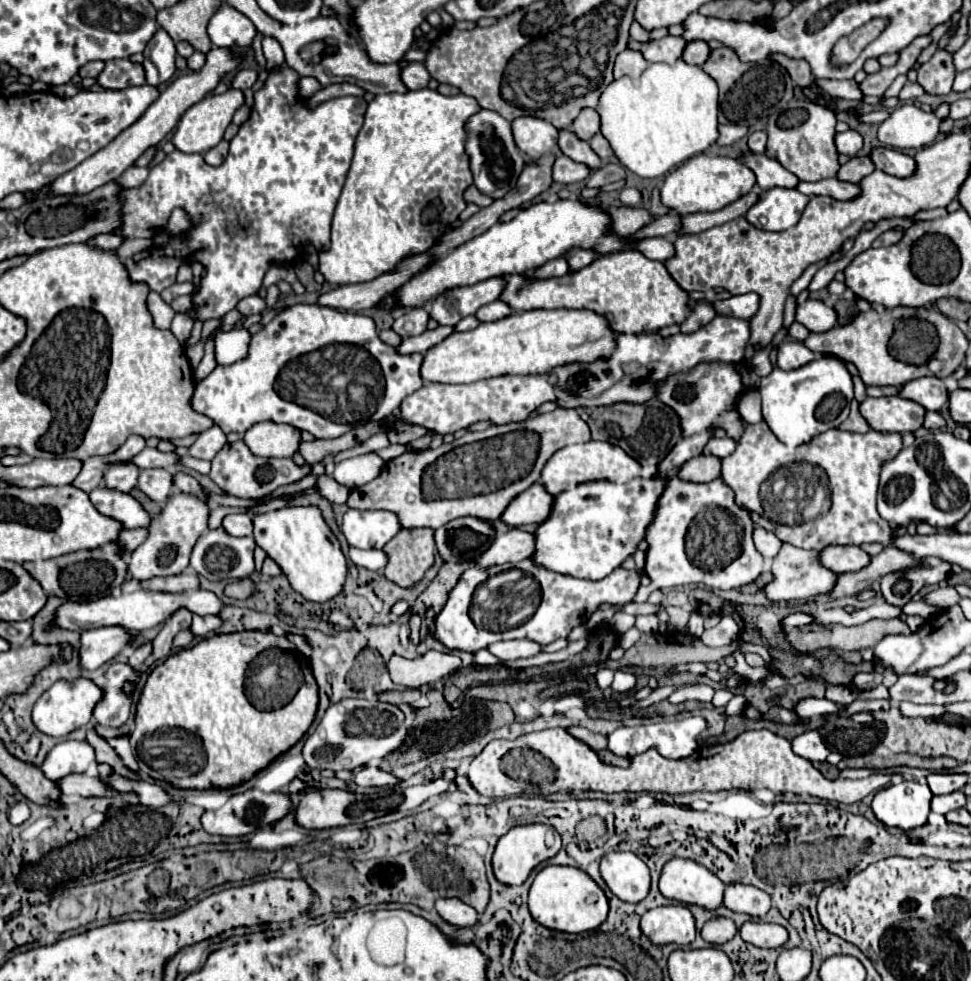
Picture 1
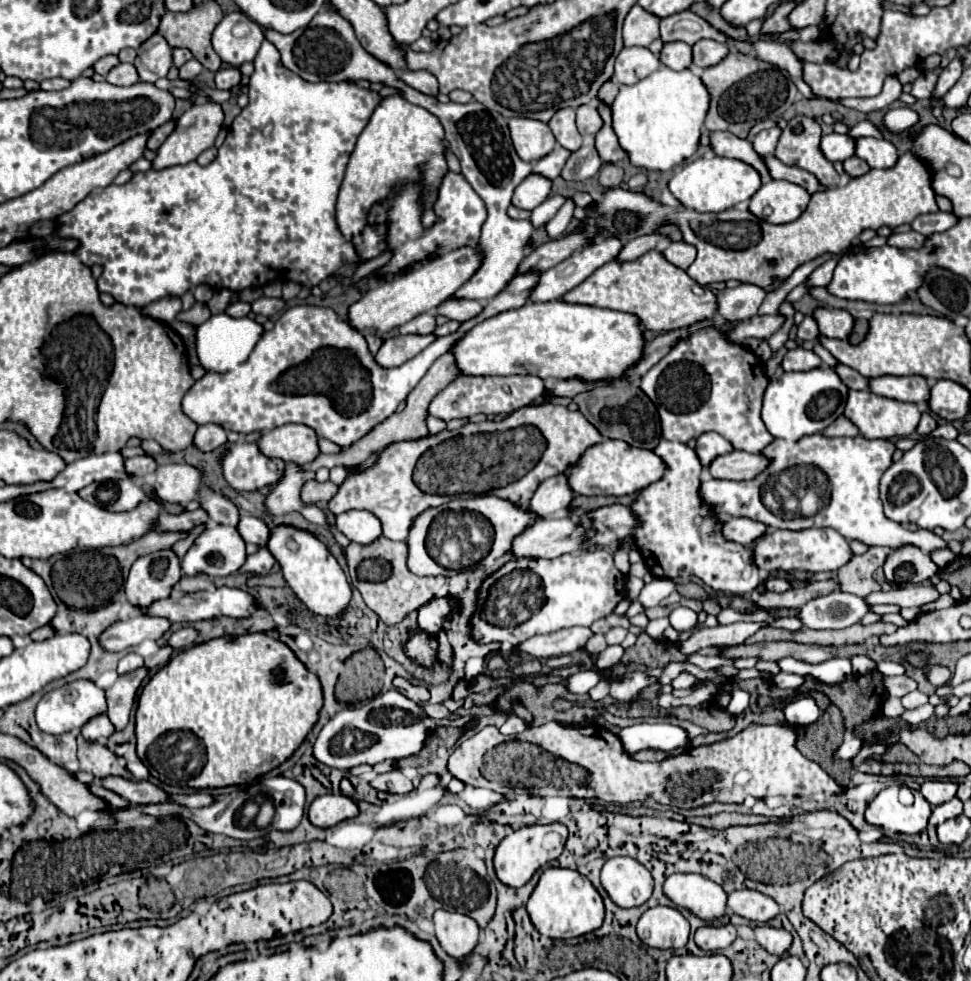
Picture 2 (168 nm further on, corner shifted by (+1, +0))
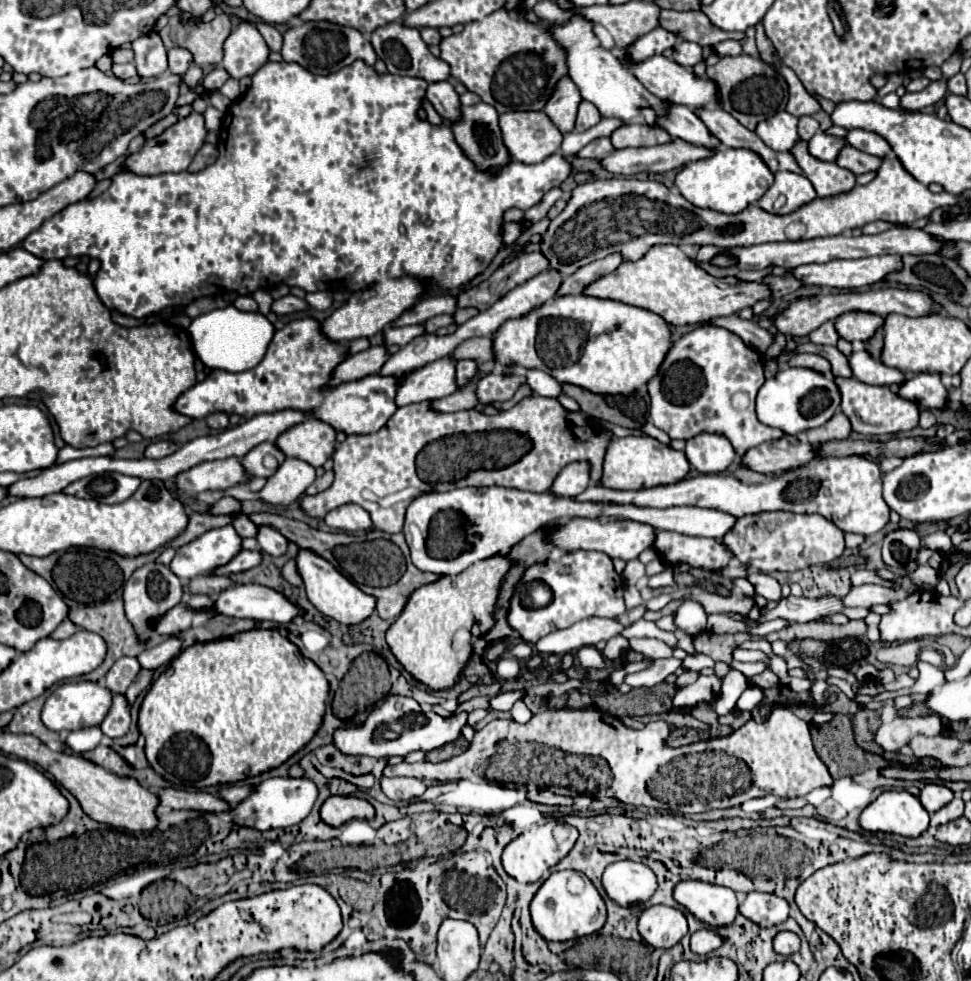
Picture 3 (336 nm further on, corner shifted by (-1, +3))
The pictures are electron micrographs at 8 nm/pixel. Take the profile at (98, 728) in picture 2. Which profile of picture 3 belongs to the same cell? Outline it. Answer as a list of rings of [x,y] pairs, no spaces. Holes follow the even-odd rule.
[[[90,726],[90,728],[82,728],[82,730],[76,730],[76,732],[70,732],[68,738],[66,738],[66,744],[76,754],[80,754],[80,752],[96,748],[102,742],[102,738],[104,738],[104,734],[102,734],[100,726]]]

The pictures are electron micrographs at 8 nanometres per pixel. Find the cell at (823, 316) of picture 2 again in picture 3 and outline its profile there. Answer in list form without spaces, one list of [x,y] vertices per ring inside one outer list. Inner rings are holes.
[[[848,312],[842,314],[840,318],[836,318],[834,326],[836,332],[840,334],[840,338],[848,340],[848,342],[856,342],[856,340],[868,340],[880,326],[882,326],[882,318],[876,314],[868,314],[868,312]]]

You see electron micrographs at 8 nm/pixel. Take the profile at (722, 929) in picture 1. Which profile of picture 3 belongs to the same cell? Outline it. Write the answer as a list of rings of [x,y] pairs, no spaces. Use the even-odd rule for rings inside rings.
[[[710,928],[696,930],[696,932],[692,934],[692,940],[690,940],[692,952],[696,952],[696,954],[700,954],[700,956],[704,956],[704,954],[720,948],[722,944],[724,944],[724,938],[718,936],[718,934],[716,934],[714,930],[710,930]]]

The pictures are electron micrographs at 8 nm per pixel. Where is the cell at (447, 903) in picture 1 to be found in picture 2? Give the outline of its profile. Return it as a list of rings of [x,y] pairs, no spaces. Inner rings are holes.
[[[436,911],[434,913],[434,927],[436,939],[440,941],[442,949],[454,957],[456,961],[464,963],[464,959],[472,953],[478,943],[478,925],[468,915]]]

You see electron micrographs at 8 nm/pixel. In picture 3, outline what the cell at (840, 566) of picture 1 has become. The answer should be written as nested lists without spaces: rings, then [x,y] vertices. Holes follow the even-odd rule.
[[[768,512],[738,518],[736,526],[722,538],[722,542],[736,554],[742,564],[762,572],[794,572],[808,566],[828,564],[844,552],[844,532],[820,514],[788,514]]]

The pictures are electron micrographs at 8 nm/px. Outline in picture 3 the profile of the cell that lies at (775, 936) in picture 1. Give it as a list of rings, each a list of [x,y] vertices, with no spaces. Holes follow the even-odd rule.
[[[782,930],[774,936],[774,950],[782,956],[790,956],[800,948],[800,938],[794,932]]]

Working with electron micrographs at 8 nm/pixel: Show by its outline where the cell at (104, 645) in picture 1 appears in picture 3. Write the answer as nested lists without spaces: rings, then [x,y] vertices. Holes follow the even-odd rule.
[[[192,596],[192,600],[180,602],[172,610],[168,610],[160,620],[152,622],[152,630],[156,634],[162,634],[162,636],[180,634],[182,630],[188,630],[190,628],[192,616],[196,612],[208,610],[208,606],[212,606],[212,600],[208,596]]]

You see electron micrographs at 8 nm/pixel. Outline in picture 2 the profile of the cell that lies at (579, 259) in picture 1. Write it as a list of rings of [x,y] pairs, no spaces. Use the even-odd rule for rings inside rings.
[[[612,237],[606,241],[598,241],[578,253],[572,253],[566,261],[540,273],[538,285],[530,291],[530,301],[562,299],[564,293],[580,285],[598,267],[612,261],[620,249],[622,249],[622,243]]]

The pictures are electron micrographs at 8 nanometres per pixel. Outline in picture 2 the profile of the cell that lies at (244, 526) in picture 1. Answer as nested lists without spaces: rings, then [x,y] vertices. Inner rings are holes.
[[[242,517],[238,525],[238,533],[246,543],[254,543],[258,547],[266,547],[270,539],[270,529],[258,517]]]

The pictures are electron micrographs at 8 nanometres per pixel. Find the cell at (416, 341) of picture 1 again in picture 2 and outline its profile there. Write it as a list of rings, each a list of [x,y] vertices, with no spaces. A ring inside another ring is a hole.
[[[396,335],[382,343],[374,361],[382,367],[398,367],[408,359],[416,357],[422,349],[426,349],[436,337],[434,335]]]

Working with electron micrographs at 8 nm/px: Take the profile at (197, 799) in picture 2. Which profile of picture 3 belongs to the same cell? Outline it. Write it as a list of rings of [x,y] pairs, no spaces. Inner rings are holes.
[[[226,786],[226,788],[220,788],[218,796],[224,802],[228,802],[230,806],[236,806],[236,802],[240,802],[240,798],[248,796],[248,790],[252,790],[252,786]]]

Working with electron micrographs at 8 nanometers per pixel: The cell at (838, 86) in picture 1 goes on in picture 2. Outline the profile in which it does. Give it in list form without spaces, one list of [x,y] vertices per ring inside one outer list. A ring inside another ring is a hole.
[[[728,35],[728,41],[744,55],[756,57],[760,61],[772,63],[780,69],[786,69],[792,77],[802,77],[802,63],[798,61],[796,55],[792,55],[792,49],[786,47],[784,43],[776,43],[776,41],[764,41],[764,39],[750,39],[750,41],[738,41],[734,37]]]

